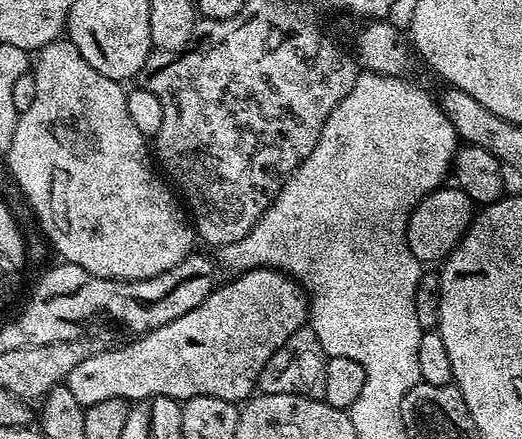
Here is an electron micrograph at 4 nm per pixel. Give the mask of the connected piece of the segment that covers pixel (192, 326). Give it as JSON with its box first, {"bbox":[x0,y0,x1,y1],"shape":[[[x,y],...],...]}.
{"bbox":[66,268,309,407],"shape":[[[261,268],[237,273],[233,282],[217,285],[198,308],[170,320],[157,330],[133,337],[129,346],[116,346],[113,350],[97,349],[86,360],[74,364],[66,380],[71,395],[82,407],[98,404],[98,400],[125,398],[128,403],[143,402],[146,398],[166,396],[183,400],[194,396],[218,396],[237,404],[253,397],[257,389],[256,381],[266,368],[266,360],[294,336],[294,332],[305,329],[309,321],[308,295],[304,293],[299,282],[281,274],[279,270]]]}

